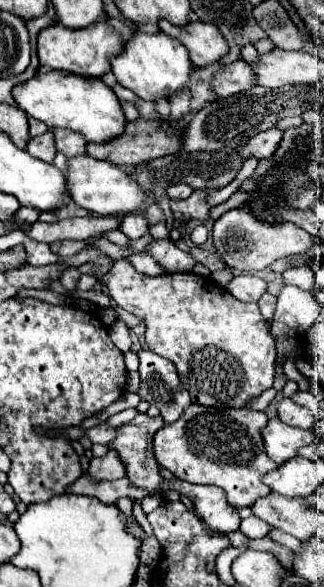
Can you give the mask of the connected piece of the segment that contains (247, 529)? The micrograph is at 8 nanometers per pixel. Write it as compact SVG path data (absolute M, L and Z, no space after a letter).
M250 515L248 519L242 519L240 531L242 531L248 539L262 539L262 537L266 537L266 535L270 533L270 527L268 527L262 519Z

